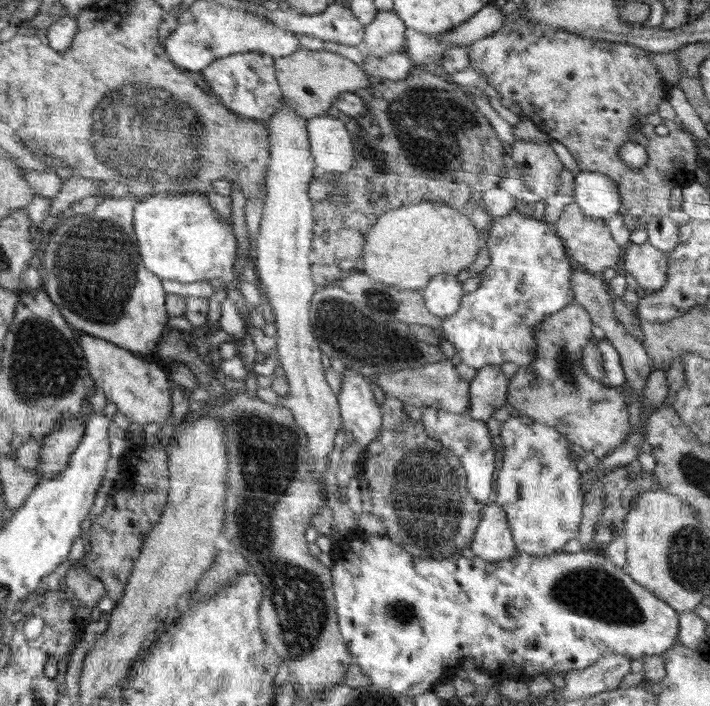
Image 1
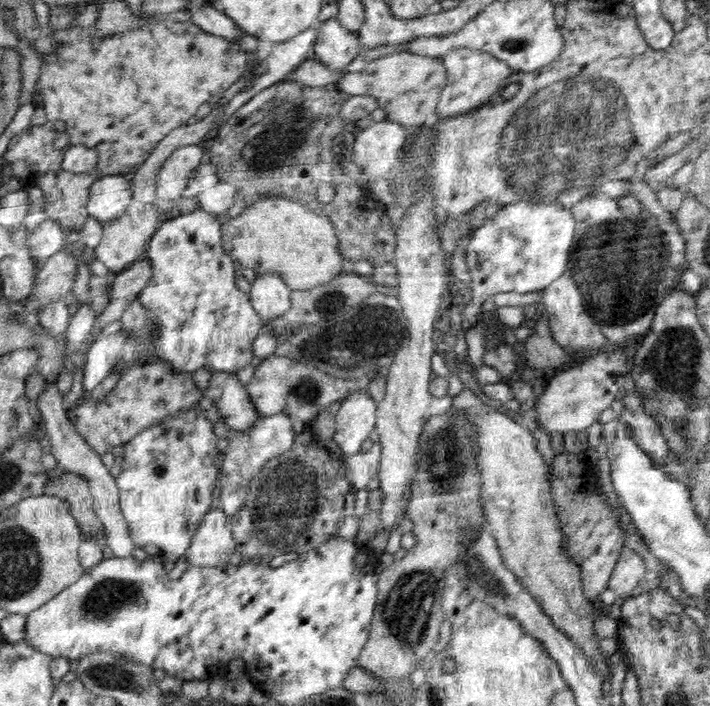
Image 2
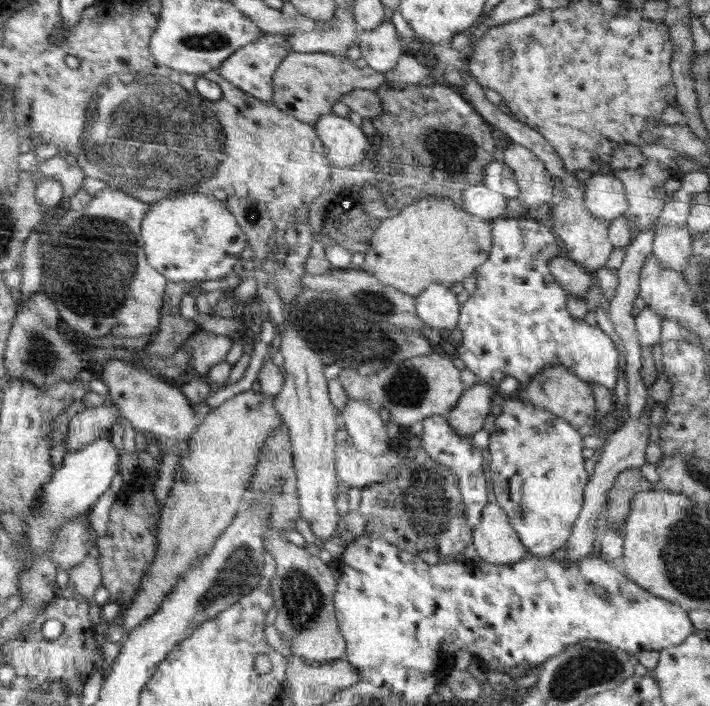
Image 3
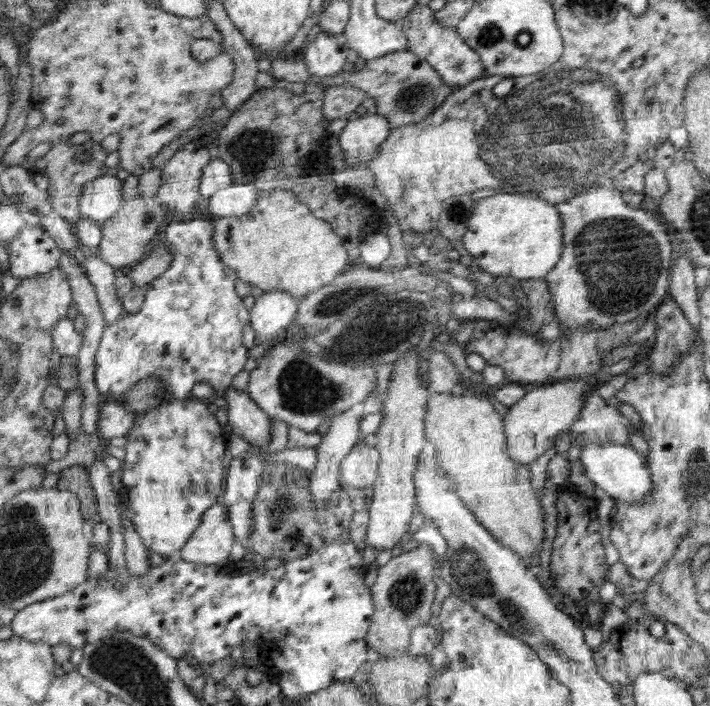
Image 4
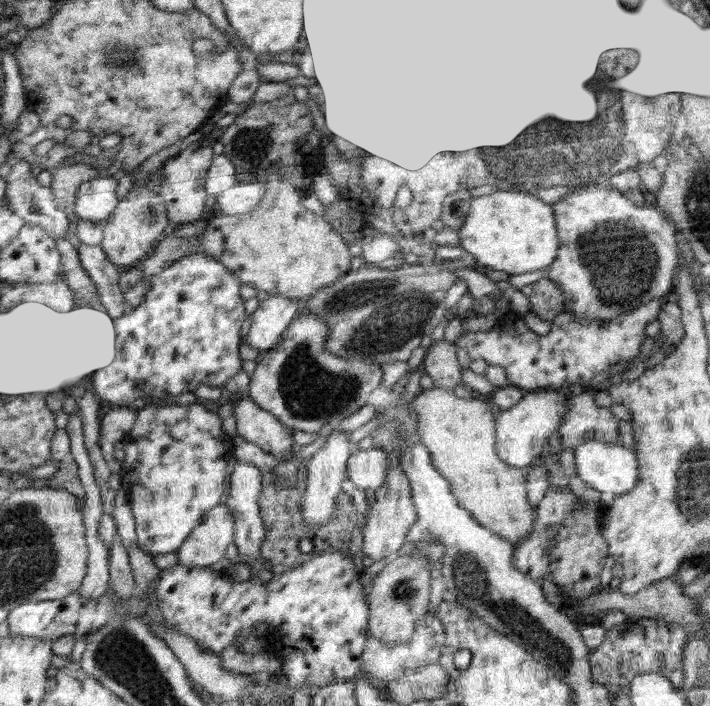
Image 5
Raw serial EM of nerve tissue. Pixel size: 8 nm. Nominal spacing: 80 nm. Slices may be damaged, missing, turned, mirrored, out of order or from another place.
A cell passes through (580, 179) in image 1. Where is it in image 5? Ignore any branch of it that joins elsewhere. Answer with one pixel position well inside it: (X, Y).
(95, 201)

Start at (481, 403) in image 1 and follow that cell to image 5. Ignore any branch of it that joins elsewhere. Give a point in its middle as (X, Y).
(253, 425)

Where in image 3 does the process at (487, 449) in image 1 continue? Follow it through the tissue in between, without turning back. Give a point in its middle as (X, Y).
(438, 440)

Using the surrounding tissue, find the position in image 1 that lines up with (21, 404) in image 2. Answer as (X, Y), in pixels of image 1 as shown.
(679, 401)

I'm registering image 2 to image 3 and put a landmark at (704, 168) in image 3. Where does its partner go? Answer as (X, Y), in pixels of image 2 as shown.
(5, 171)

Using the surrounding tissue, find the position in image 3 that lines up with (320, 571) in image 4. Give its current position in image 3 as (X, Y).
(389, 571)

